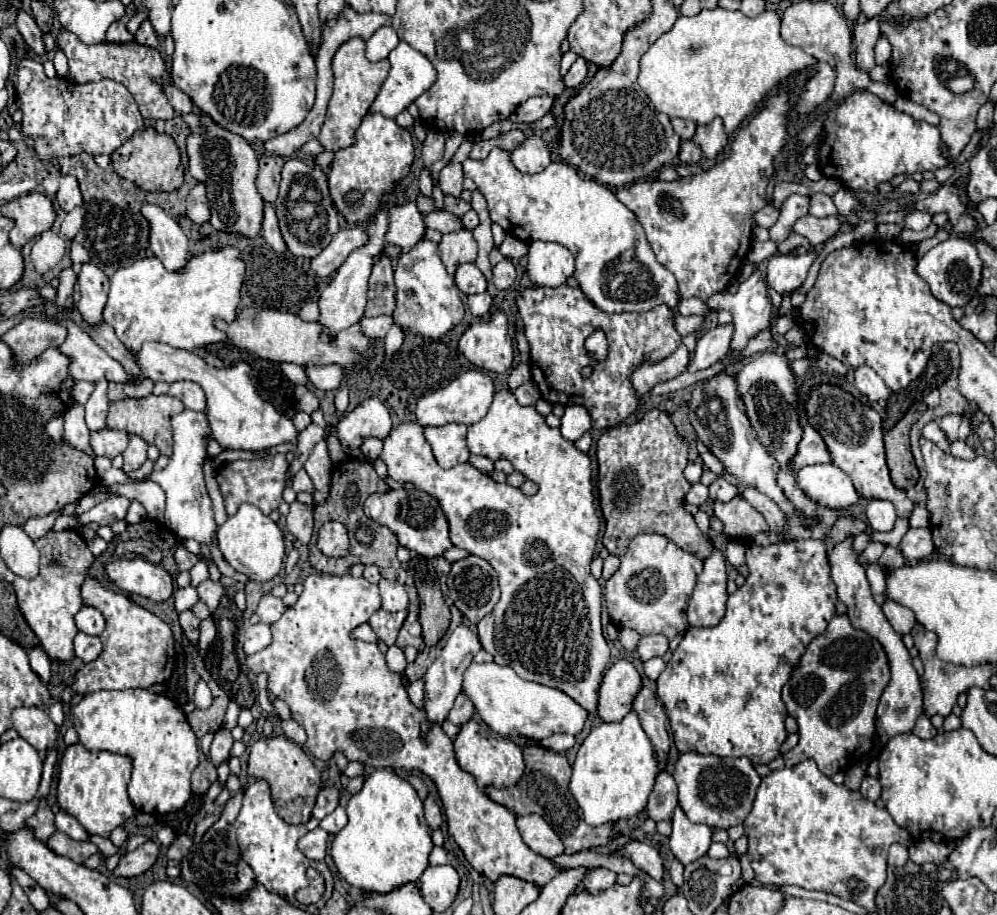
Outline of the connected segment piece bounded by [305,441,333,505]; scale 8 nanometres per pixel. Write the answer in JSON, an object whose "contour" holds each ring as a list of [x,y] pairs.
{"contour":[[[319,441],[313,447],[309,459],[305,461],[305,471],[309,473],[309,477],[315,483],[315,491],[313,491],[315,505],[325,501],[325,497],[329,493],[329,473],[331,473],[331,467],[333,467],[333,463],[331,463],[329,453],[327,453],[327,443]]]}

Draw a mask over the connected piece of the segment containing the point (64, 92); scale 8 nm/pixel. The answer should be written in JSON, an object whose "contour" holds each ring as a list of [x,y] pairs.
{"contour":[[[23,59],[17,65],[15,93],[23,111],[21,133],[35,141],[33,149],[41,159],[75,155],[81,151],[91,155],[111,155],[137,129],[143,127],[143,117],[133,95],[125,85],[113,79],[101,79],[85,85],[71,83],[61,77],[49,79],[39,61]]]}

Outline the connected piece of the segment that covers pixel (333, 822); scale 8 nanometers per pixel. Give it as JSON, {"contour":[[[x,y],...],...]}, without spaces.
{"contour":[[[339,805],[335,811],[331,811],[329,815],[325,815],[321,819],[321,823],[319,823],[319,827],[325,829],[327,833],[331,833],[331,835],[337,835],[345,825],[347,825],[347,813],[345,813],[343,805]]]}

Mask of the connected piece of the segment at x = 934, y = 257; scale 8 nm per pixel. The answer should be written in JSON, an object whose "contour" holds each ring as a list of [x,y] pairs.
{"contour":[[[951,235],[947,241],[941,241],[923,257],[919,257],[915,271],[929,283],[935,299],[947,303],[949,307],[963,307],[971,301],[981,281],[981,259],[971,241]]]}

